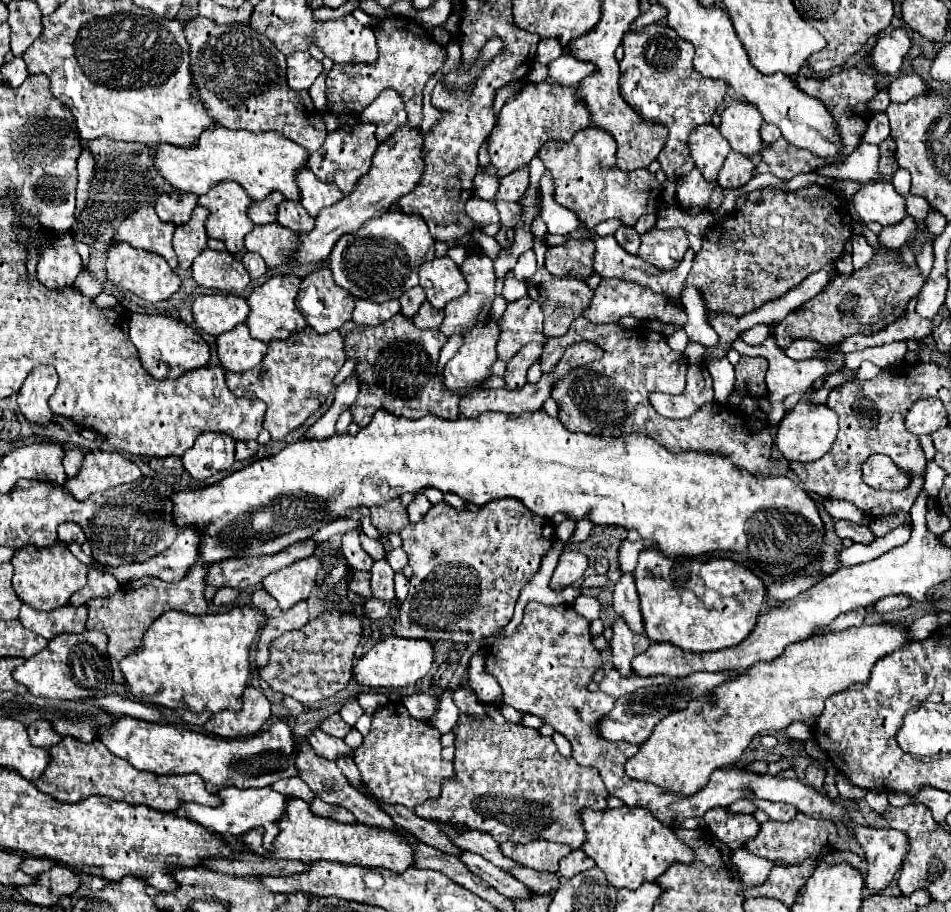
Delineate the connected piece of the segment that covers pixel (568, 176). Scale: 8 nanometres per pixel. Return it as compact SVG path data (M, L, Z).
M588 128L576 134L572 142L548 142L538 150L538 158L554 180L554 200L572 210L590 230L596 224L616 218L624 226L634 226L640 216L658 210L660 184L650 170L634 170L624 174L616 168L616 140L602 128Z

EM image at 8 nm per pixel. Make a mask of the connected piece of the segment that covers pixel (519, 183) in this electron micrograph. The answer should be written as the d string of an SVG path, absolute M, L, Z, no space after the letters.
M528 166L514 170L512 174L500 178L500 190L498 190L496 198L518 202L522 198L522 194L526 192L526 188L528 188Z

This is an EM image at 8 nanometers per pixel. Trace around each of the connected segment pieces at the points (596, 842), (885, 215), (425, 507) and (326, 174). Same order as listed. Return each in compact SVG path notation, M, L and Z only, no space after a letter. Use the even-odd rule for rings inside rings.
M622 806L606 810L604 814L584 810L580 816L584 818L586 828L586 844L582 850L596 862L614 888L636 890L644 882L654 882L672 864L690 864L694 860L694 850L680 842L672 828L656 822L656 818L652 818L652 814L644 808Z
M888 182L860 188L854 194L854 208L866 224L878 222L882 226L892 226L908 216L904 196L900 196Z
M416 494L414 500L408 504L408 518L410 522L420 522L424 518L424 514L430 510L430 500L424 494Z
M358 122L358 124L344 124L340 128L336 128L334 132L328 132L328 138L324 142L324 146L310 154L308 158L308 168L316 174L316 178L320 182L330 182L330 184L336 184L344 194L350 194L358 180L370 170L372 166L372 156L378 148L378 140L374 136L376 132L376 126L372 124L364 124L364 122Z

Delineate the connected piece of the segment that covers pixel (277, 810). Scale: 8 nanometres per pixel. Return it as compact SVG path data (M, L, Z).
M228 786L218 792L222 798L222 804L218 808L210 806L184 806L184 812L190 820L198 822L200 826L206 826L206 830L216 832L216 834L232 834L232 836L242 836L258 826L266 830L266 840L272 842L276 834L280 834L278 822L286 814L286 798L282 794L276 794L272 788L248 788L240 790L236 786Z

